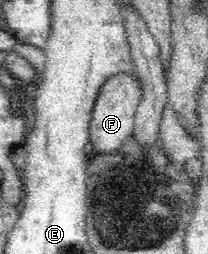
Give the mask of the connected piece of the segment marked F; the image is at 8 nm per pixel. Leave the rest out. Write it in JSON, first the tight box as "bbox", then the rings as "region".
{"bbox":[88,72,143,154],"region":[[[120,72],[110,77],[100,88],[88,125],[90,154],[118,152],[133,134],[135,114],[143,94],[141,81],[134,72]]]}

